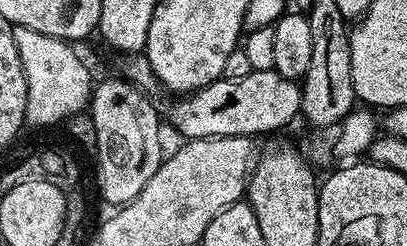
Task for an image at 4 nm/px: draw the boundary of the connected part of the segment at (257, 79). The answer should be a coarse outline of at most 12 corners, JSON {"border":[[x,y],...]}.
{"border":[[221,78],[162,108],[184,140],[276,134],[300,84]]}

